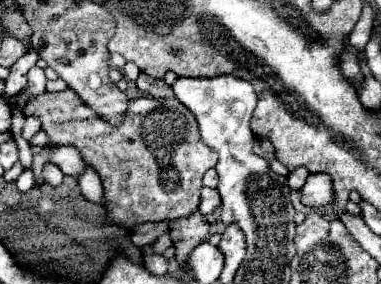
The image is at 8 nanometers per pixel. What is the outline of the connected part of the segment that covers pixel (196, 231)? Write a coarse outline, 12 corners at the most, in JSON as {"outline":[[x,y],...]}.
{"outline":[[202,213],[170,221],[176,261],[210,237]]}

